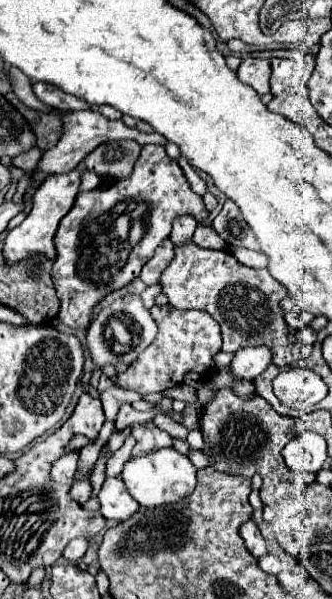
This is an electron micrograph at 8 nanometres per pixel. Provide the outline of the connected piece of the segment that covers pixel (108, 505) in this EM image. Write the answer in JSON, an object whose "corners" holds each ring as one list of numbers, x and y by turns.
{"corners":[[105,479,103,489,99,493,99,501,103,517,113,519,115,523,123,523,139,511,139,503,129,495,121,479]]}

